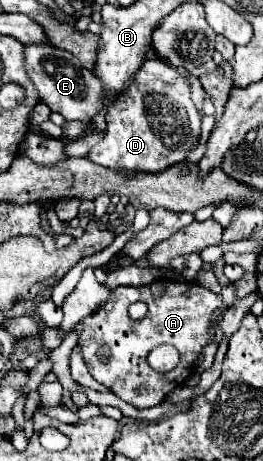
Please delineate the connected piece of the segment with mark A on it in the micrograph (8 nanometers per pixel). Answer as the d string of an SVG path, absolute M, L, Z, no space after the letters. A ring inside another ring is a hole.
M158 279L150 285L122 285L112 289L108 301L92 315L82 319L82 331L78 333L78 347L82 349L84 363L90 375L110 387L114 395L130 403L136 409L150 409L164 401L164 397L186 383L196 369L196 361L202 353L202 347L210 343L208 325L216 309L222 307L222 297L210 289L190 283L190 281L172 281ZM136 301L148 305L146 317L134 321L128 315L128 307ZM158 345L174 345L180 351L180 363L168 373L154 371L146 357Z

